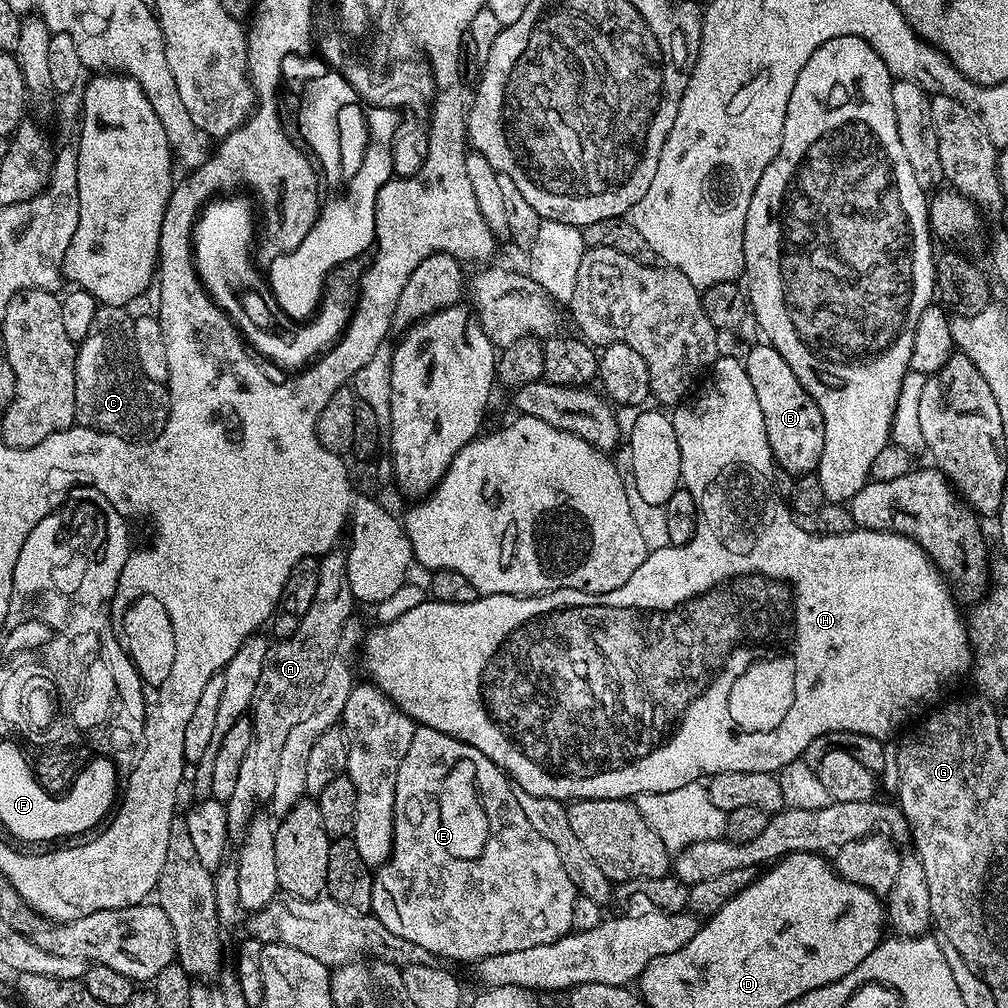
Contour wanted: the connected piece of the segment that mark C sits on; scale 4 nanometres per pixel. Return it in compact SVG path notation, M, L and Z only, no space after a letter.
M101 304L76 350L76 424L133 442L155 438L166 426L168 389L142 374L134 354L134 320L125 307Z

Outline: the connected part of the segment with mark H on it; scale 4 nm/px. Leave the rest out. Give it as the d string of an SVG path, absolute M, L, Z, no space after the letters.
M717 356L707 373L706 379L699 385L699 388L700 393L696 397L693 395L687 402L673 407L670 412L674 434L678 434L678 450L682 454L680 478L683 487L687 488L688 493L694 498L698 510L698 526L694 538L690 538L690 542L686 542L682 546L669 546L662 550L649 552L648 557L642 562L642 566L638 566L638 570L634 570L634 574L630 574L630 582L626 582L618 590L610 590L609 592L583 592L582 590L566 590L563 588L562 590L545 592L538 596L511 596L510 594L486 596L480 594L477 595L474 602L466 602L465 604L451 604L450 602L438 602L431 598L425 599L423 604L414 606L414 610L402 614L402 618L398 618L389 624L380 624L376 626L373 632L371 629L365 635L362 657L364 656L364 668L368 671L369 677L367 676L367 679L380 691L386 693L410 719L416 721L417 725L433 728L442 734L453 736L470 746L474 746L474 750L482 750L482 754L486 754L486 758L490 758L490 762L498 765L516 788L526 790L526 794L534 794L538 798L554 798L561 802L626 800L643 792L678 790L678 786L695 784L726 770L776 774L790 762L801 759L804 751L810 746L810 742L814 742L814 738L829 736L832 732L853 732L888 742L891 741L891 736L899 728L905 727L904 729L907 729L913 723L911 720L915 716L917 718L923 717L926 710L933 709L939 703L937 700L942 696L940 686L944 691L950 691L963 676L967 677L971 673L974 663L972 642L968 639L965 613L962 611L948 581L936 569L936 563L922 550L922 546L918 546L918 542L914 542L902 534L857 530L841 536L822 536L815 530L807 532L800 525L803 523L797 519L791 507L786 503L785 497L780 496L774 488L774 470L777 465L772 459L770 442L766 438L766 418L762 418L762 406L758 406L758 394L754 394L754 386L750 383L750 374L744 369L743 359L740 356Z

